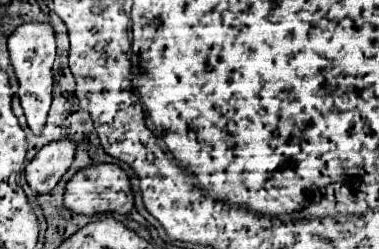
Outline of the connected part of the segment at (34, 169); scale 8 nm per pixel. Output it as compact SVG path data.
M70 138L46 144L26 166L26 180L36 194L50 192L64 172L70 168L76 154L76 142Z

